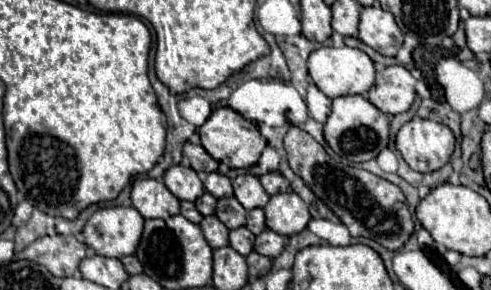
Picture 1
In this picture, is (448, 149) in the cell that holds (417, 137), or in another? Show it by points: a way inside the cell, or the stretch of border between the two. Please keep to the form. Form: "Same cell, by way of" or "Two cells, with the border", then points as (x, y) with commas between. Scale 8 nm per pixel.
Same cell, by way of (421, 142)

